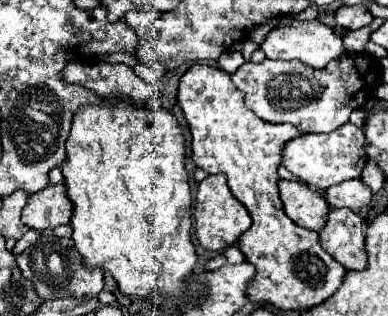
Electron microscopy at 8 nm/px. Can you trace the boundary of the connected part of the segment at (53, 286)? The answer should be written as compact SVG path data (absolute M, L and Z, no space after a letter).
M41 233L39 241L17 255L17 265L29 281L33 281L41 299L61 299L61 297L83 297L83 295L97 295L103 291L103 271L87 269L83 257L75 251L71 239L59 239L53 233Z

